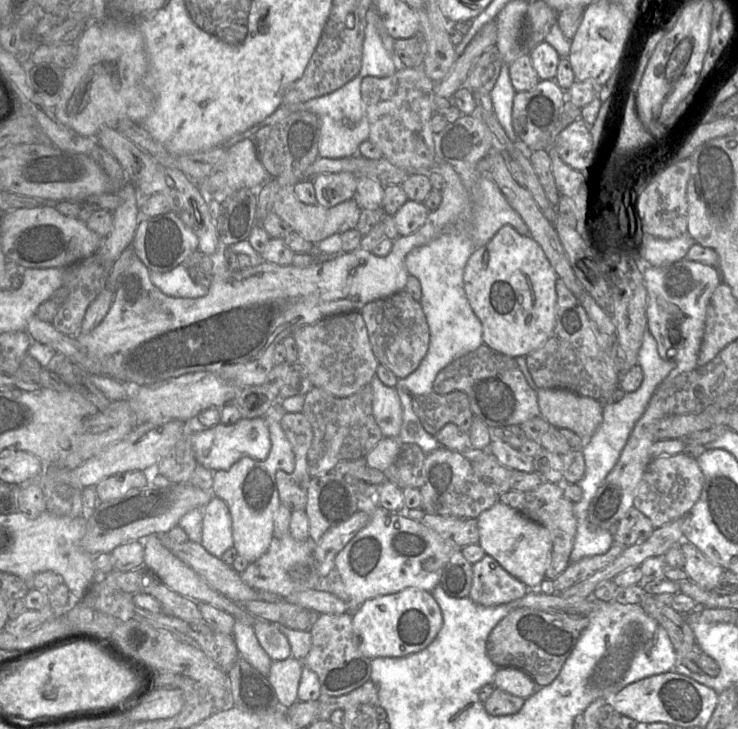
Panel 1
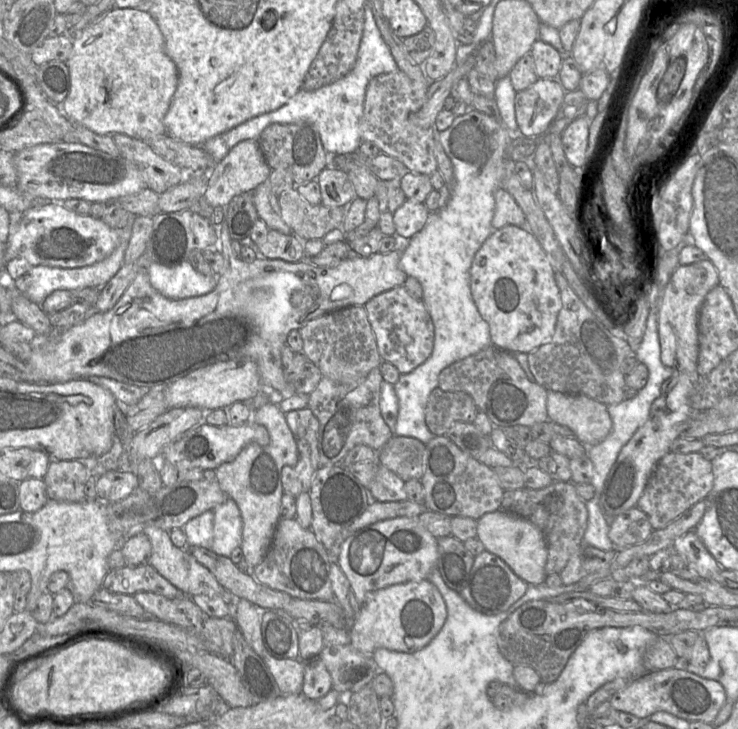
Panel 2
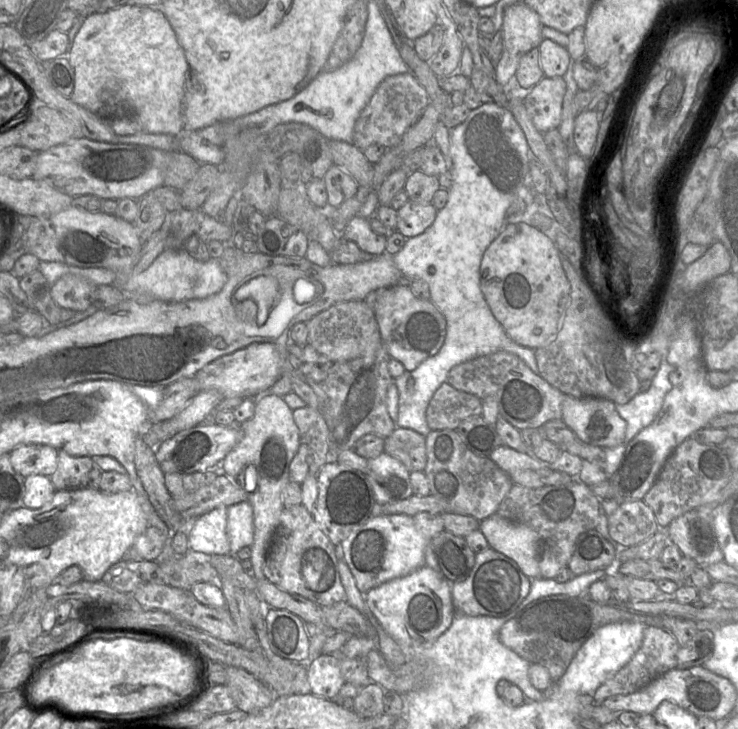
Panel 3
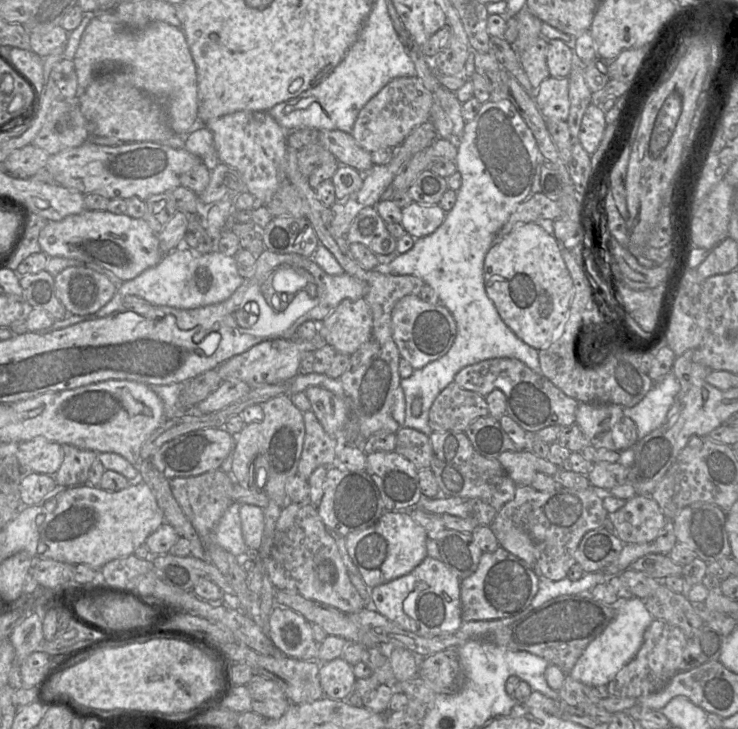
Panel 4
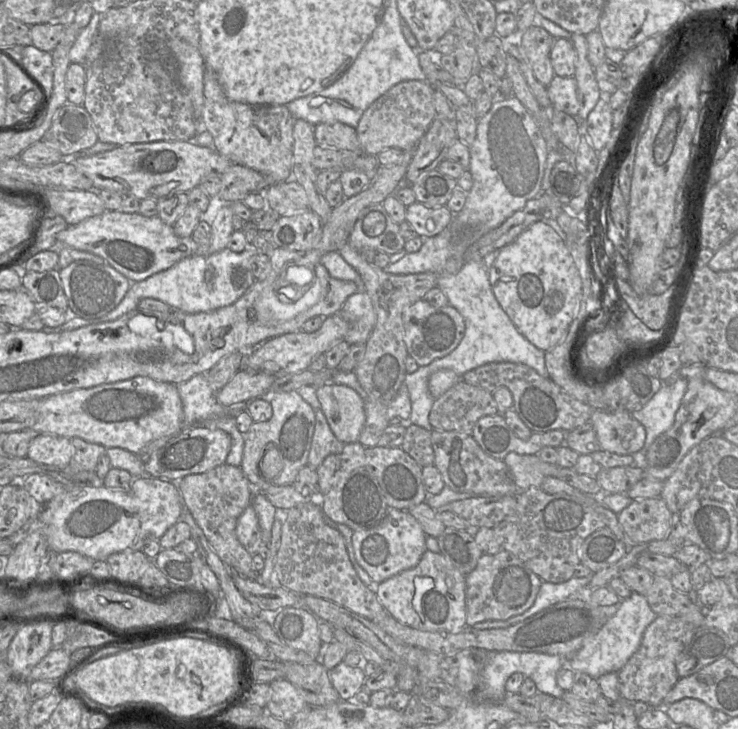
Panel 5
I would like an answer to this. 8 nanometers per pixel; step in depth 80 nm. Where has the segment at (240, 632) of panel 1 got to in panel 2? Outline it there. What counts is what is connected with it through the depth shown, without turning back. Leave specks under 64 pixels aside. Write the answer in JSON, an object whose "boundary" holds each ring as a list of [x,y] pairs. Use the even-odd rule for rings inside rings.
{"boundary":[[[239,599],[236,615],[233,619],[246,642],[260,657],[267,654],[267,649],[263,646],[261,638],[262,613],[263,610],[248,600]]]}

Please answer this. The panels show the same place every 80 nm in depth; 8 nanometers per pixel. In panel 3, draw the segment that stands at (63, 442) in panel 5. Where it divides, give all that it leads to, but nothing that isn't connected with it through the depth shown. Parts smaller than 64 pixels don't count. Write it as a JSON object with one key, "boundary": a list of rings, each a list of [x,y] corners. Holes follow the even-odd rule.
{"boundary":[[[42,444],[21,445],[9,453],[13,469],[22,477],[43,475],[50,477],[57,469],[58,450]]]}

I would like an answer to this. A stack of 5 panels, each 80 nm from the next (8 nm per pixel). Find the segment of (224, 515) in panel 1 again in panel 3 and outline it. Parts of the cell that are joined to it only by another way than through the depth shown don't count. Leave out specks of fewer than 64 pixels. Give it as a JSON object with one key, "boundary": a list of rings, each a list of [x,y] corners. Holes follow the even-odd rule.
{"boundary":[[[241,502],[227,508],[226,532],[230,555],[245,547],[250,548],[254,540],[253,509],[248,502]]]}

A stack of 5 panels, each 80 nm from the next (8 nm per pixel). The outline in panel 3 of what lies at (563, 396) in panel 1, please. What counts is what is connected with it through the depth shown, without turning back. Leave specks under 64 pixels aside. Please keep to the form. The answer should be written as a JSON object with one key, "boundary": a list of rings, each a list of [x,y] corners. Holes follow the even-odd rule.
{"boundary":[[[564,394],[561,419],[580,440],[590,445],[604,448],[624,442],[627,423],[611,400]]]}

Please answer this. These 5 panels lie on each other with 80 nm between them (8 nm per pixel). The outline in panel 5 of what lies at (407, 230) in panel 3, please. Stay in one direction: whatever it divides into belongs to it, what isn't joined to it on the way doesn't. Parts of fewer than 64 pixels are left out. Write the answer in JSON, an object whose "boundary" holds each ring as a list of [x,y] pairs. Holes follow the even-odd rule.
{"boundary":[[[416,201],[406,207],[405,220],[413,226],[420,237],[430,237],[448,227],[456,213],[450,211],[446,205],[427,206]]]}

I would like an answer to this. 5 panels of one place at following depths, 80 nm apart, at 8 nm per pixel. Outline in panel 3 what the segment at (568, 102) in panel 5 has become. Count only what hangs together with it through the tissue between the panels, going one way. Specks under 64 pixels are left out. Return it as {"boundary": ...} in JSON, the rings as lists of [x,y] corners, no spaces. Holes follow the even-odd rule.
{"boundary":[[[543,77],[527,92],[522,102],[539,132],[545,133],[558,127],[565,93],[563,77]]]}

